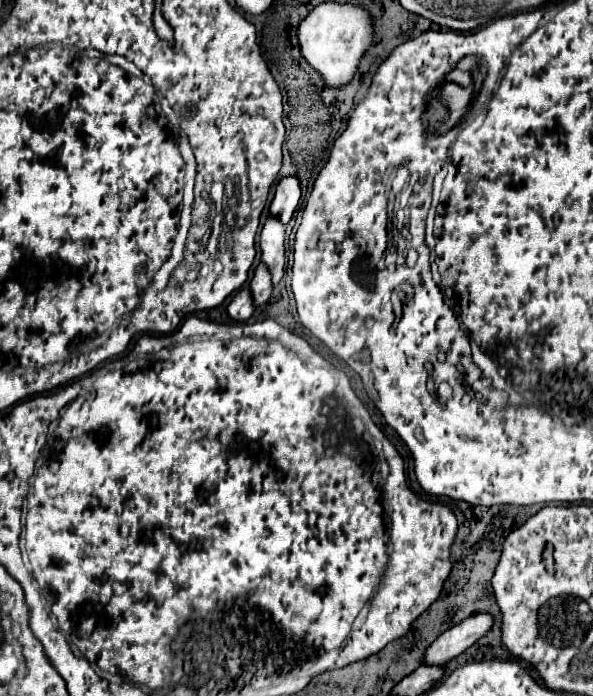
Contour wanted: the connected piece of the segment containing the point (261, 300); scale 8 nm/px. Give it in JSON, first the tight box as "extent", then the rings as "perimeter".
{"extent":[249,264,273,306],"perimeter":[[[259,264],[255,268],[255,274],[253,274],[251,282],[249,282],[249,290],[251,290],[251,296],[253,296],[253,304],[255,306],[263,306],[269,300],[269,296],[271,296],[271,288],[273,286],[271,286],[269,272],[267,272],[265,264]]]}

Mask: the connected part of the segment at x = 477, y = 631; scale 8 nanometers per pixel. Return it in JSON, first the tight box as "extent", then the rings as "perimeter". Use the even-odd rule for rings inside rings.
{"extent":[423,612,493,666],"perimeter":[[[485,612],[475,614],[461,624],[445,630],[423,654],[423,664],[443,666],[451,658],[457,658],[469,646],[473,646],[493,624],[493,618]]]}

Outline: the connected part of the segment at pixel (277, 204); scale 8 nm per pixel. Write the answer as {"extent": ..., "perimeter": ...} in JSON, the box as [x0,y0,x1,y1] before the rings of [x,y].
{"extent":[269,176,301,224],"perimeter":[[[287,176],[283,180],[279,180],[277,184],[277,192],[275,198],[269,206],[271,216],[281,220],[283,224],[289,224],[289,220],[293,218],[297,206],[301,200],[301,188],[299,188],[299,180],[295,176]]]}

